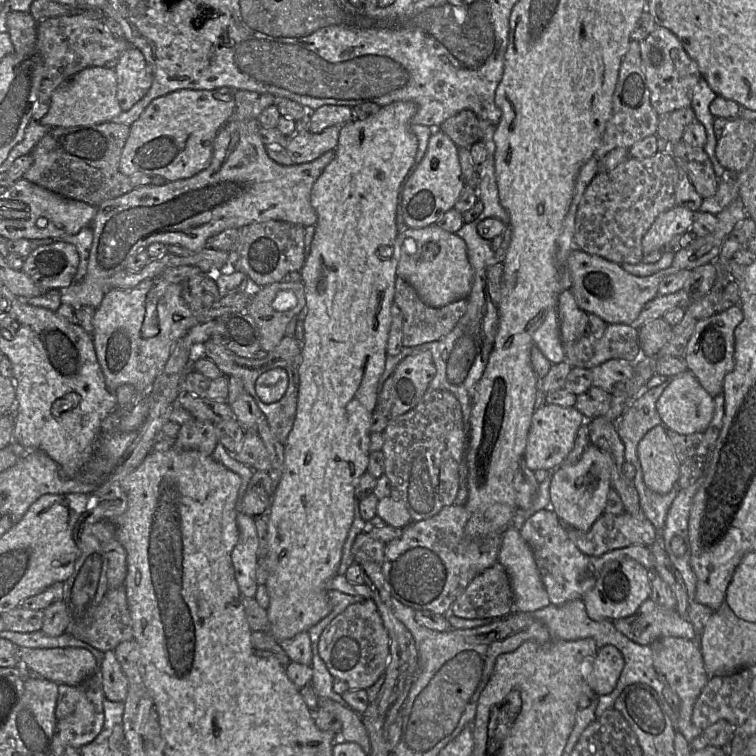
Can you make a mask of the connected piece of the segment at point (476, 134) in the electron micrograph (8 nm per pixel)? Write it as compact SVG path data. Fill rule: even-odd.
M462 110L444 121L438 128L444 132L456 146L468 148L481 140L490 122L481 120L474 112Z

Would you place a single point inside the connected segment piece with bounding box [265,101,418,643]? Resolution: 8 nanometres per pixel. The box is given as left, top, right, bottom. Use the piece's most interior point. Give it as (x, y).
(349, 277)

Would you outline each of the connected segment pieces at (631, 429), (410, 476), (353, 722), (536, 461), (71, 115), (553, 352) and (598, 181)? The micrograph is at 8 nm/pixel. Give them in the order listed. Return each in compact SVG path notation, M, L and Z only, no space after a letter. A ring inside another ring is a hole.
M670 379L653 388L645 388L632 401L619 420L614 422L625 446L625 461L634 465L636 473L638 473L637 468L640 468L637 454L638 438L643 437L653 427L662 424L656 410L656 402L669 382Z
M428 389L420 402L410 411L395 418L390 418L386 426L382 451L385 457L385 472L390 481L391 497L402 502L410 513L413 522L429 519L438 514L444 507L454 504L459 489L459 467L464 455L467 452L467 436L464 432L463 415L461 404L457 398L446 390Z
M319 698L316 709L333 713L341 722L341 730L336 735L336 741L355 742L370 755L371 744L367 730L362 721L362 715L352 710L348 705L342 705L329 698Z
M545 403L534 411L528 432L523 459L533 472L538 469L554 470L572 450L579 427L586 422L585 416L576 407L562 407Z
M92 66L83 69L61 84L52 94L48 113L39 123L53 127L75 127L111 122L122 109L117 100L117 78L114 69Z
M557 308L548 311L543 323L533 334L533 342L552 364L565 361L565 348L560 337Z
M656 152L651 157L629 157L609 171L599 171L589 183L579 203L575 221L576 246L617 264L639 264L644 253L642 239L656 217L676 205L675 185L678 165L671 153Z

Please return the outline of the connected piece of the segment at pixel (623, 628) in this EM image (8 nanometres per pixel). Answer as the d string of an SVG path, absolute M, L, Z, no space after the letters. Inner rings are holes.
M651 598L644 601L632 616L610 621L619 632L640 645L650 646L658 638L667 636L698 639L694 626L676 609L662 608Z

